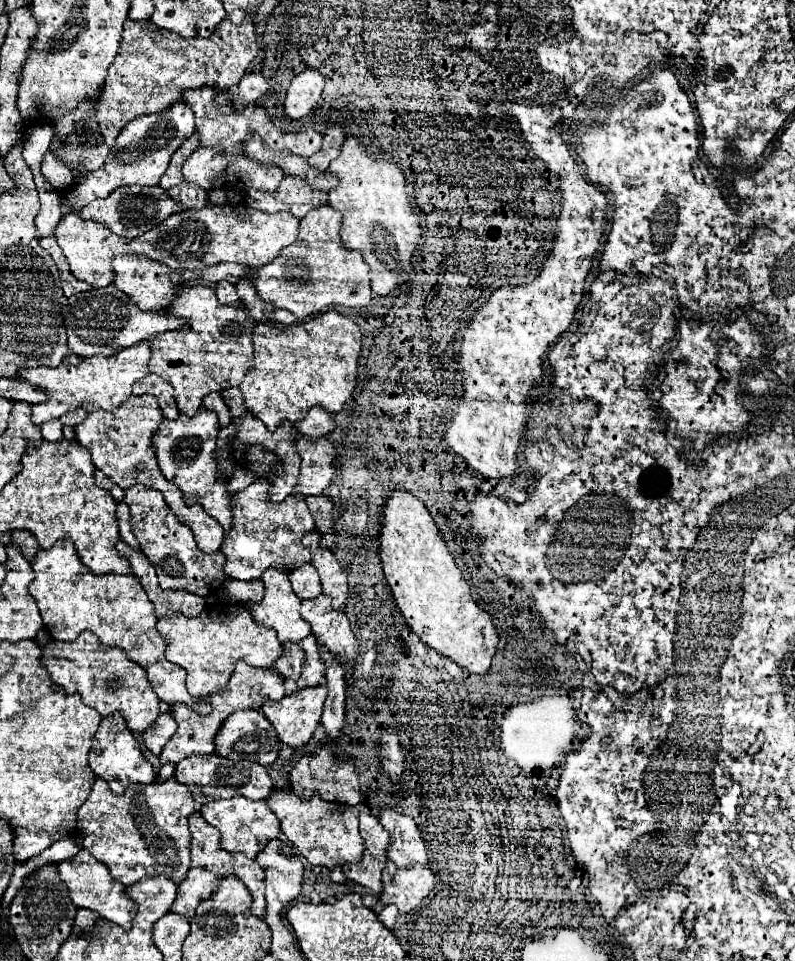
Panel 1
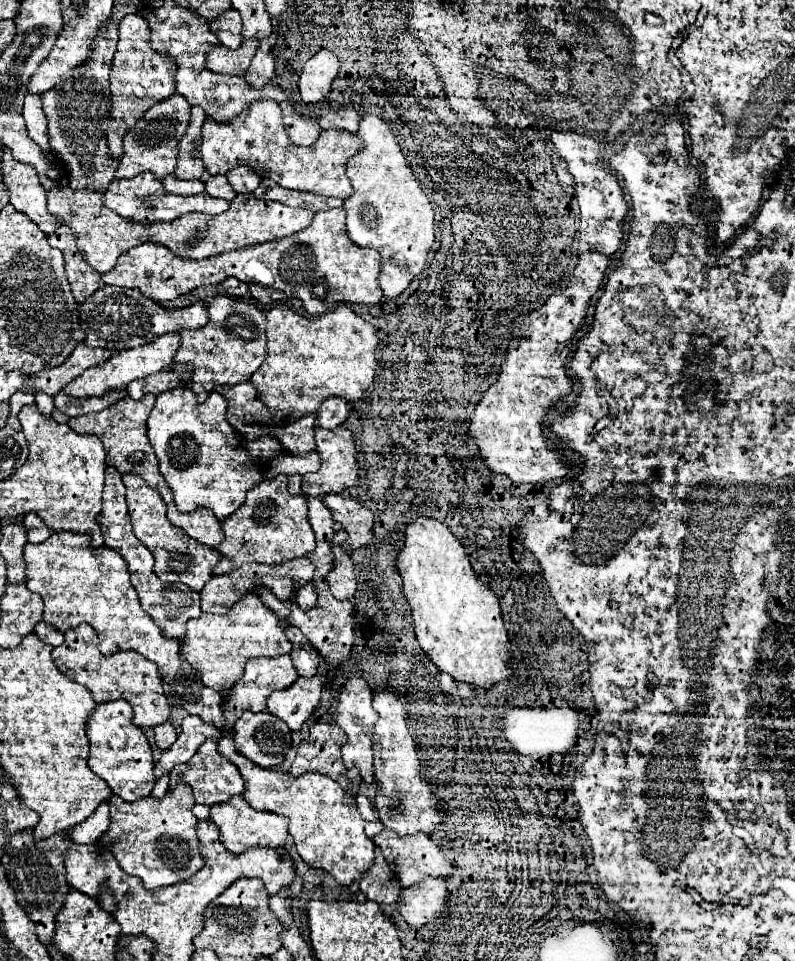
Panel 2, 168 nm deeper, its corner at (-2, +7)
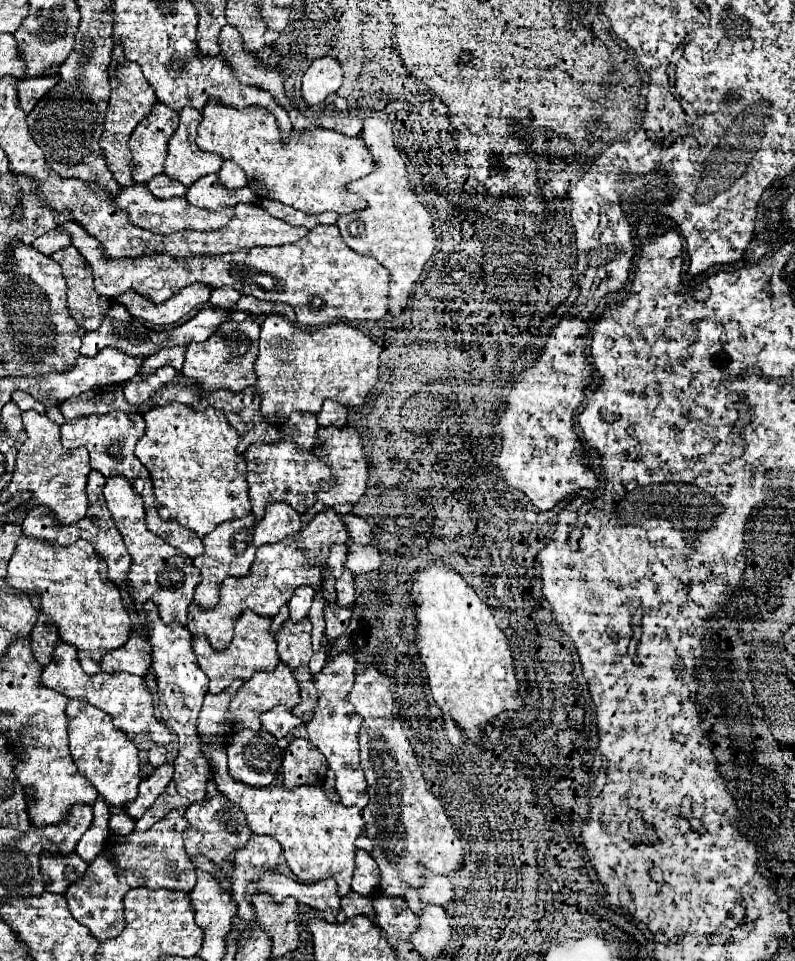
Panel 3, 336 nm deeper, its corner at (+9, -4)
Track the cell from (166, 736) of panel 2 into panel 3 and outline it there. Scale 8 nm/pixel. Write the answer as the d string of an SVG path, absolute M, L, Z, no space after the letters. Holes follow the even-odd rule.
M154 745L150 751L148 751L148 761L152 767L160 767L166 763L166 747L162 745Z

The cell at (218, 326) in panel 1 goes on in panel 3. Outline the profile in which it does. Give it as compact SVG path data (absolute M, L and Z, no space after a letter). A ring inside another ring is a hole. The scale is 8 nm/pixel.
M246 319L242 323L226 321L224 327L220 327L214 335L210 335L204 343L188 345L182 373L188 379L200 383L202 391L230 389L234 393L240 393L242 389L256 385L254 361L258 355L258 335L260 335L260 325L252 319Z

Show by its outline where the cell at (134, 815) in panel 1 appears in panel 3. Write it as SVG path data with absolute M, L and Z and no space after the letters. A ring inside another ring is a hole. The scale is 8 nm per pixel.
M170 811L170 815L158 823L154 823L152 829L146 833L130 833L130 835L112 835L108 841L108 849L114 855L116 865L122 869L140 871L146 879L146 887L150 889L170 889L170 891L184 891L190 893L194 889L194 865L188 859L184 851L182 833L188 829L188 821L178 815L176 811Z

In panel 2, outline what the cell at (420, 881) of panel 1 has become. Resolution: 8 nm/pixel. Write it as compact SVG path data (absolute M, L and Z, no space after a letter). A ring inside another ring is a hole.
M427 876L419 884L401 888L401 900L397 906L405 922L419 928L427 924L431 918L445 914L447 900L449 900L447 882L443 878Z

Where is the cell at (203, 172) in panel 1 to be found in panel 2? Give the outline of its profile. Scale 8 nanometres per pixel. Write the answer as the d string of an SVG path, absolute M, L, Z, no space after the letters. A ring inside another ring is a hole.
M261 98L251 102L241 112L241 116L237 116L229 124L217 124L213 120L207 120L203 124L203 180L215 174L227 174L231 168L237 166L249 166L261 178L271 178L283 188L345 198L353 194L351 180L345 176L345 164L349 156L357 152L357 148L361 148L361 142L355 138L355 134L337 130L323 130L319 140L309 148L295 146L283 128L279 104Z

